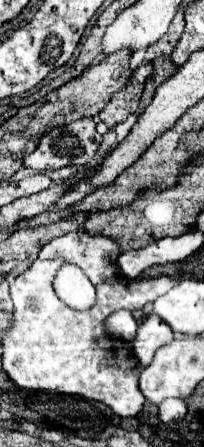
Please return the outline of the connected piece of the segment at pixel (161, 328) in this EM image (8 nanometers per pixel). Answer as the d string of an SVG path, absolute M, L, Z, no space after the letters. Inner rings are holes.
M147 316L133 340L133 356L139 360L141 366L149 366L155 352L167 342L173 340L173 332L167 324L163 324L157 316Z

